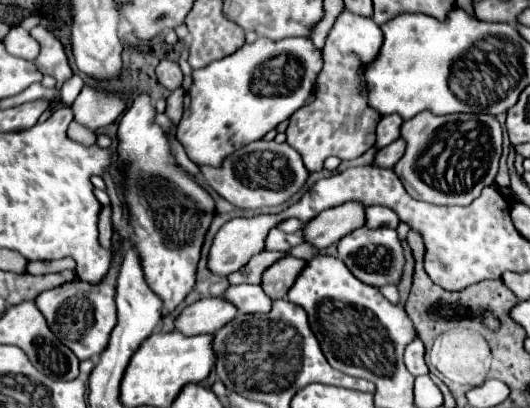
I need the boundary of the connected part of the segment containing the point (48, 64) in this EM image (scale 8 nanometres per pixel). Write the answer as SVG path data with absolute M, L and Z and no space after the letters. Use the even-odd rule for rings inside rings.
M35 26L31 30L31 36L41 46L39 56L33 60L35 68L43 76L53 76L57 80L57 88L61 88L63 82L73 76L73 72L69 68L69 62L67 62L67 54L63 50L63 44L53 34L49 34L45 28L41 28L41 26Z

